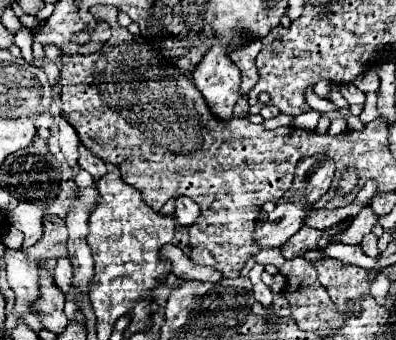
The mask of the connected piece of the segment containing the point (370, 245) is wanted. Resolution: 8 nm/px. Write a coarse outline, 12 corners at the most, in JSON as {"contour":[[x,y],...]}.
{"contour":[[365,236],[361,248],[367,256],[377,258],[377,236]]}

